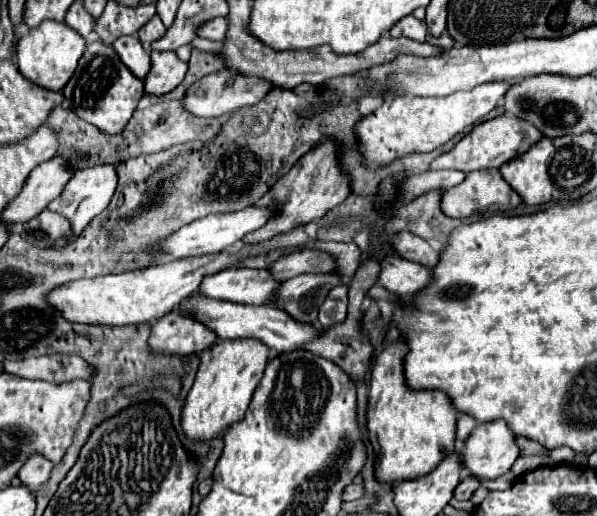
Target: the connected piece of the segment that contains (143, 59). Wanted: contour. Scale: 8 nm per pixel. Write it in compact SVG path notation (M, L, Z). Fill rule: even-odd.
M122 36L112 44L112 48L116 50L116 54L124 62L124 66L136 78L144 80L144 76L150 70L150 54L144 50L144 46L138 42L138 38L136 36Z

